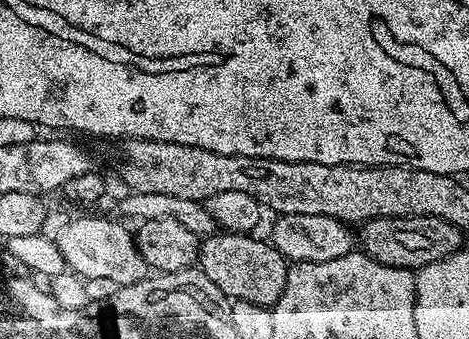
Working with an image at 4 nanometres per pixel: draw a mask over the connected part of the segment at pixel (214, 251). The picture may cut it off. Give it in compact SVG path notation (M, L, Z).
M226 231L213 233L200 242L197 265L210 282L217 284L218 289L230 300L257 303L258 306L273 307L284 291L289 263L268 240L255 239L252 234L239 234Z

